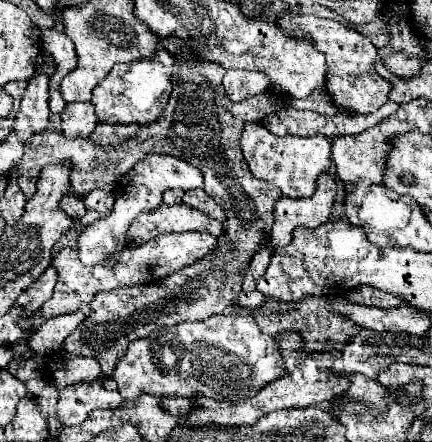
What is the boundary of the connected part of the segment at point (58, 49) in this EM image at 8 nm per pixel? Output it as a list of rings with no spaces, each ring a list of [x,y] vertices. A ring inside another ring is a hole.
[[[55,28],[47,30],[41,40],[43,40],[43,48],[53,56],[53,60],[57,64],[57,72],[49,80],[49,90],[51,90],[51,112],[61,114],[65,108],[65,100],[59,94],[59,86],[61,86],[61,80],[71,70],[77,68],[75,46],[68,36],[65,36],[63,32],[57,32]]]

